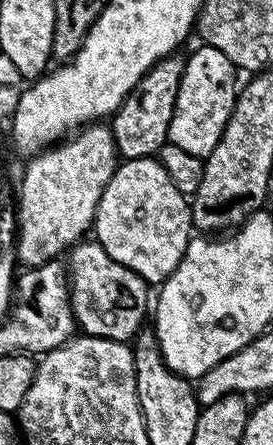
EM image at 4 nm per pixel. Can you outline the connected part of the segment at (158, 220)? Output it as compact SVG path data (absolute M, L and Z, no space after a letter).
M147 156L137 160L124 160L110 178L102 198L98 202L94 225L95 243L101 244L110 258L138 274L149 285L159 286L165 278L174 274L178 262L193 235L192 209L189 197L180 193L178 186L170 182L170 174L161 166L159 159Z

